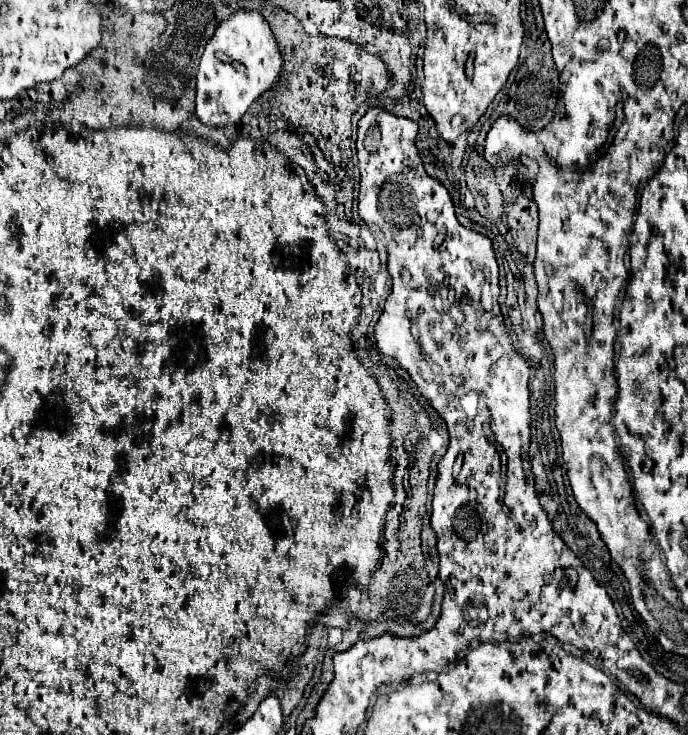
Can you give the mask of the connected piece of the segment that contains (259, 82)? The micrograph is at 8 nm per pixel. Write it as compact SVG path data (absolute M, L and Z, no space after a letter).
M238 10L224 20L200 58L196 84L196 116L206 126L236 124L248 106L276 82L282 70L282 56L270 26L258 12Z

